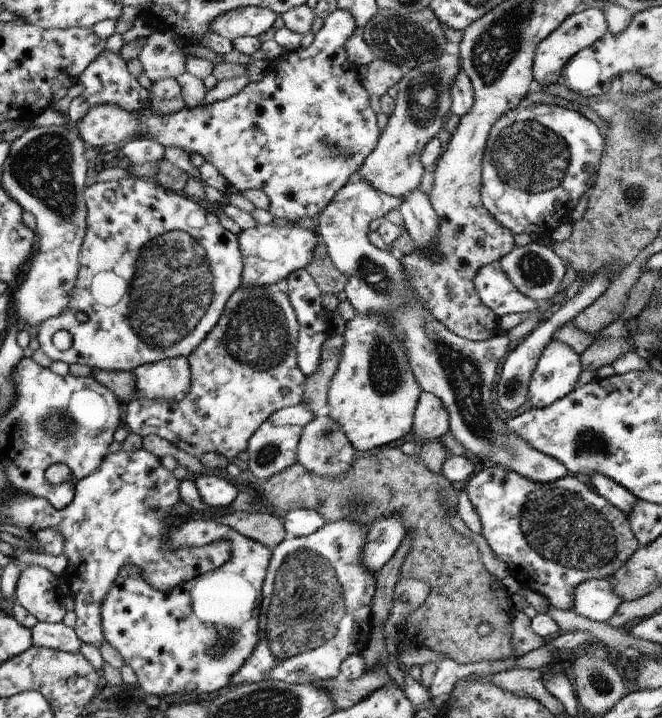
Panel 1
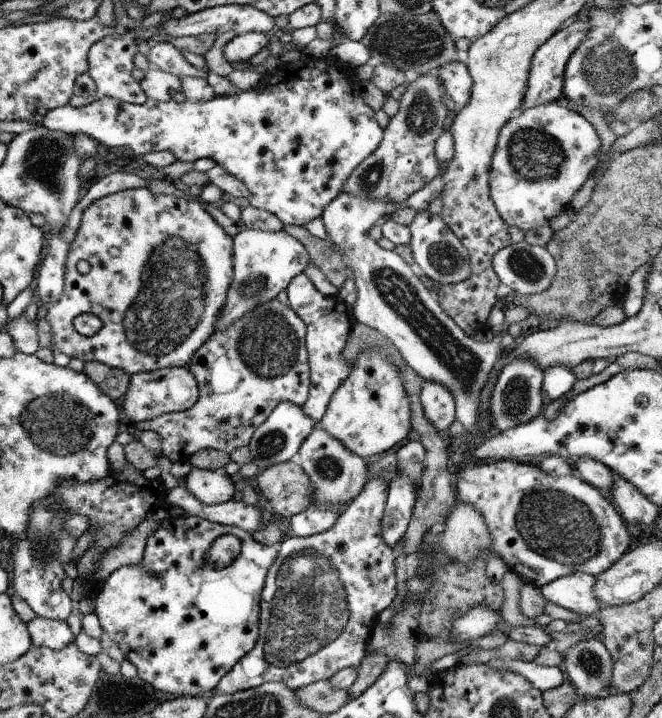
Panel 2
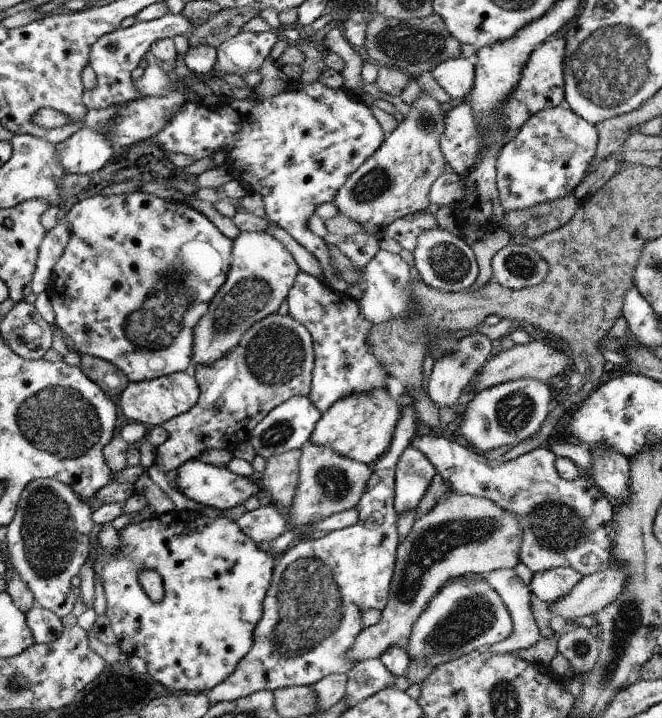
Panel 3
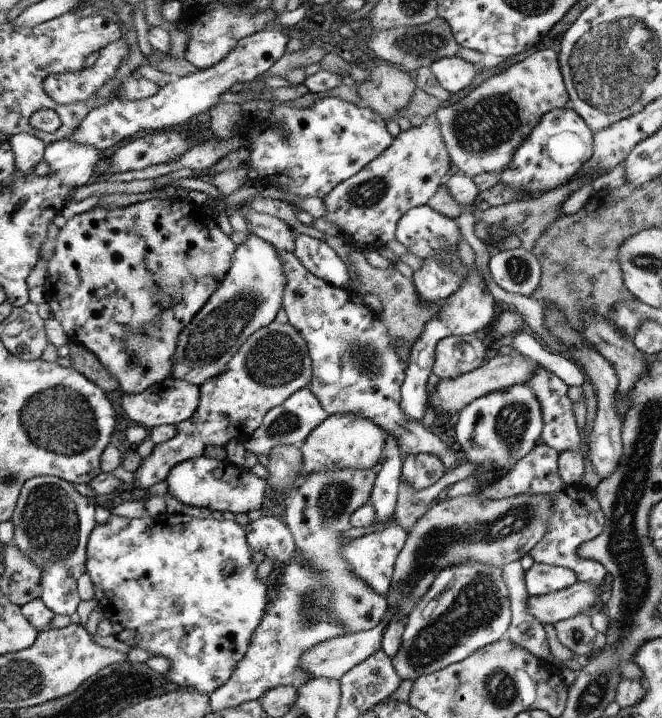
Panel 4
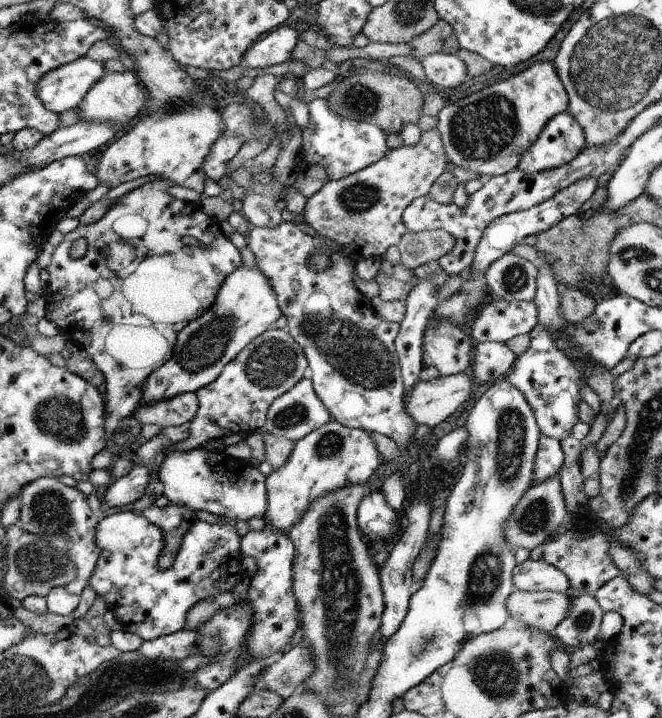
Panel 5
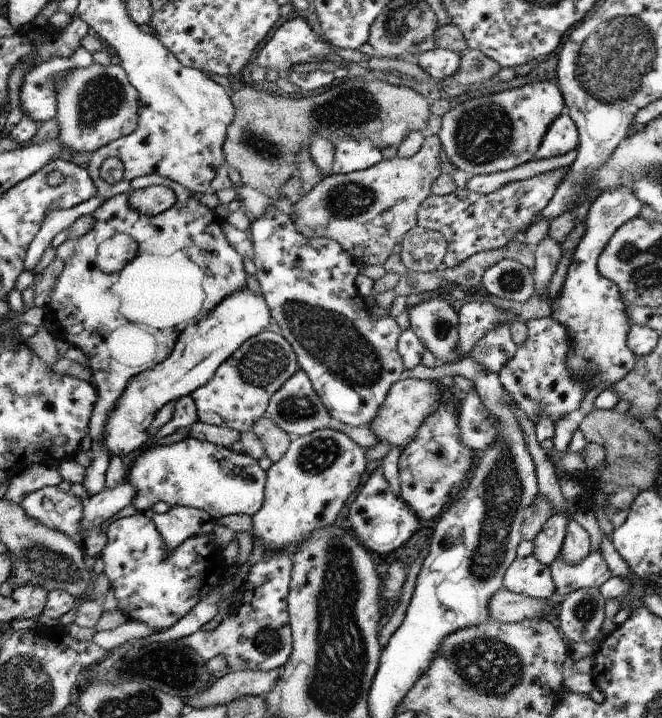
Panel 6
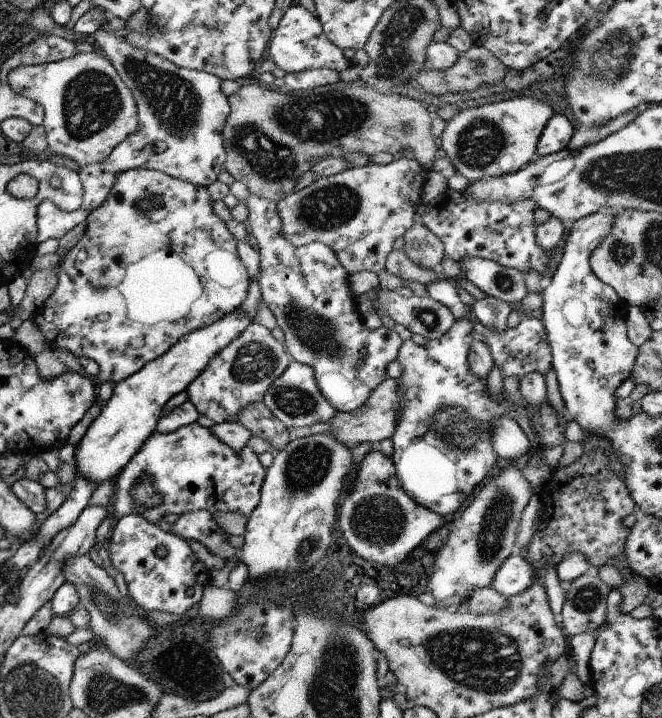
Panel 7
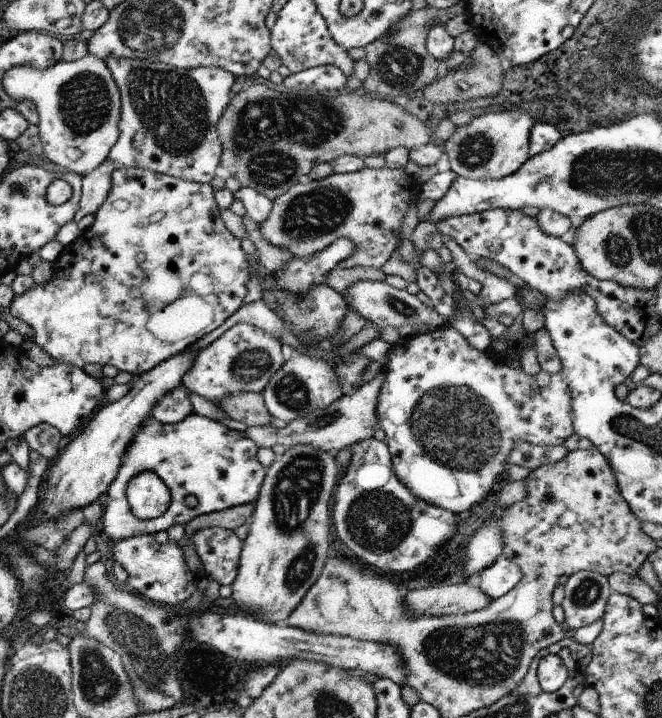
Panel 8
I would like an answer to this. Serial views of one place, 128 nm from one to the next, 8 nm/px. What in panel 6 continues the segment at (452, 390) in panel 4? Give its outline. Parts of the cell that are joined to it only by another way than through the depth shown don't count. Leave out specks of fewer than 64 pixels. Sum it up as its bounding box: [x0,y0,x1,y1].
[370,378,441,448]

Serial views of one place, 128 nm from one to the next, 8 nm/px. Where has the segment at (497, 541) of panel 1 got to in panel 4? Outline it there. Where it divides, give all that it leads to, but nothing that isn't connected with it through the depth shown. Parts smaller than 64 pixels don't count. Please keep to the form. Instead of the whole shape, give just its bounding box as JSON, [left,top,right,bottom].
[274,246,607,587]

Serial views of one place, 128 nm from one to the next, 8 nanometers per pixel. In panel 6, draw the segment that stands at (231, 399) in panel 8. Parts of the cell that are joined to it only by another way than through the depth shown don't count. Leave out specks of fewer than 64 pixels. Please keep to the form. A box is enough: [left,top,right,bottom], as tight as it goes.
[251,416,292,463]

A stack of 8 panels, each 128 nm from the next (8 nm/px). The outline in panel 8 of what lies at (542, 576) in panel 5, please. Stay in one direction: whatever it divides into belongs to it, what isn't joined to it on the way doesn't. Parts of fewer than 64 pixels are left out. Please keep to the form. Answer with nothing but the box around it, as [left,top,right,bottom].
[478,558,520,600]

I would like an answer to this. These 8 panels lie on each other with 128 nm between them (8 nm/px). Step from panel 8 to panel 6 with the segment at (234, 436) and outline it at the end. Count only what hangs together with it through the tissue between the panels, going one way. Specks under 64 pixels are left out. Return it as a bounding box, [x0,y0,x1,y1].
[127,437,267,520]

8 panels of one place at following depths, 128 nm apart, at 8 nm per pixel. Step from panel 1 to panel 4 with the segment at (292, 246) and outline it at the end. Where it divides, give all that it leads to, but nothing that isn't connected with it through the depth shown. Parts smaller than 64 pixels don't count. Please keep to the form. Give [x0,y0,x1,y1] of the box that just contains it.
[170,234,286,386]

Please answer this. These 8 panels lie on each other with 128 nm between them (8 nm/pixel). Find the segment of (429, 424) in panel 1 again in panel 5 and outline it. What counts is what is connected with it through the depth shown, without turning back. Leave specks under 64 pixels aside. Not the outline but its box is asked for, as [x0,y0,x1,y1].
[423,318,476,375]

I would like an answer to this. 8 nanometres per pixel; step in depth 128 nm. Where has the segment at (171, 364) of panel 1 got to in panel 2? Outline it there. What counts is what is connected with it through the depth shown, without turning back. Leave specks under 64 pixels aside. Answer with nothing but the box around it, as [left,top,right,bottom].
[124,365,199,423]

